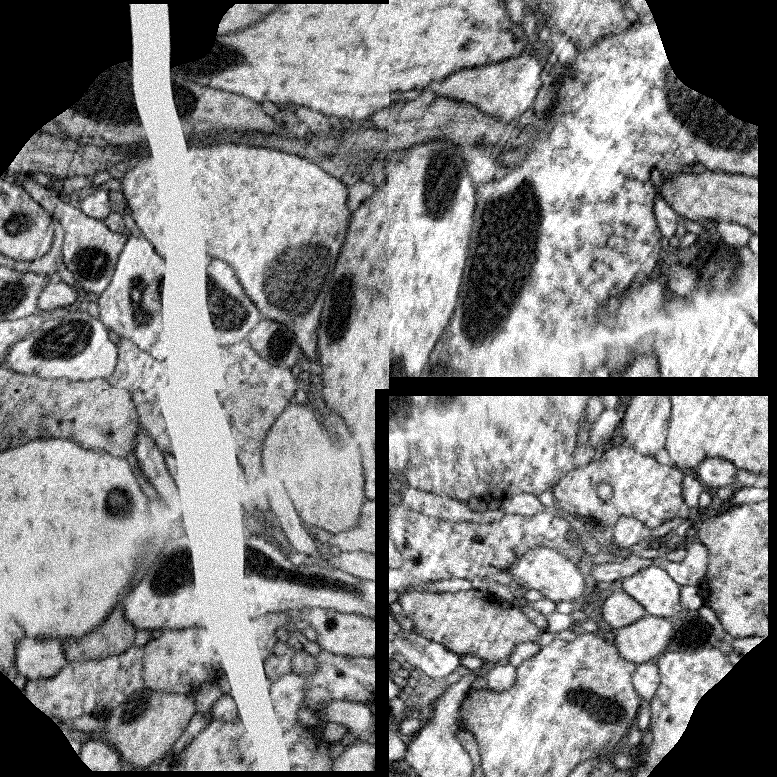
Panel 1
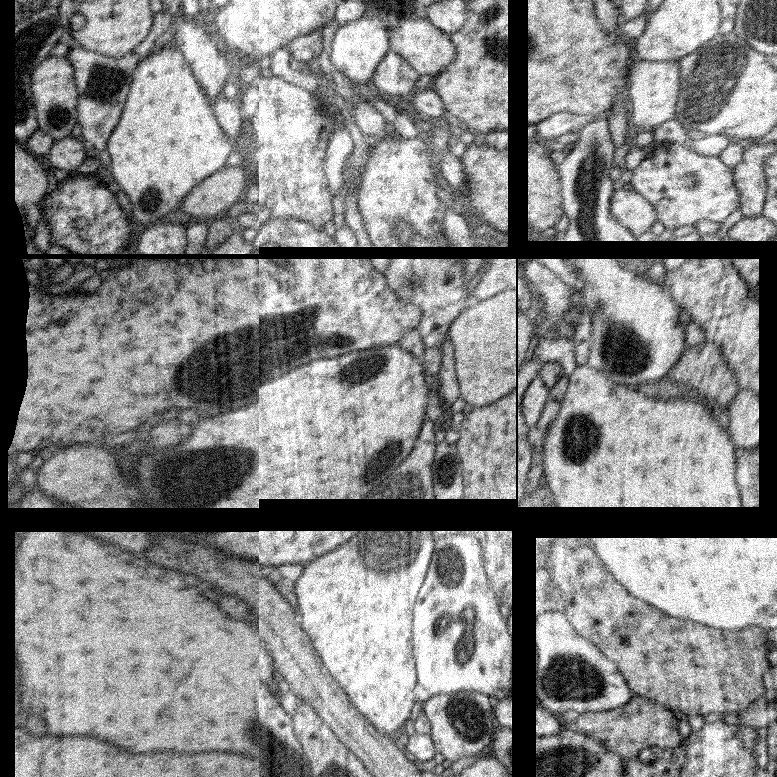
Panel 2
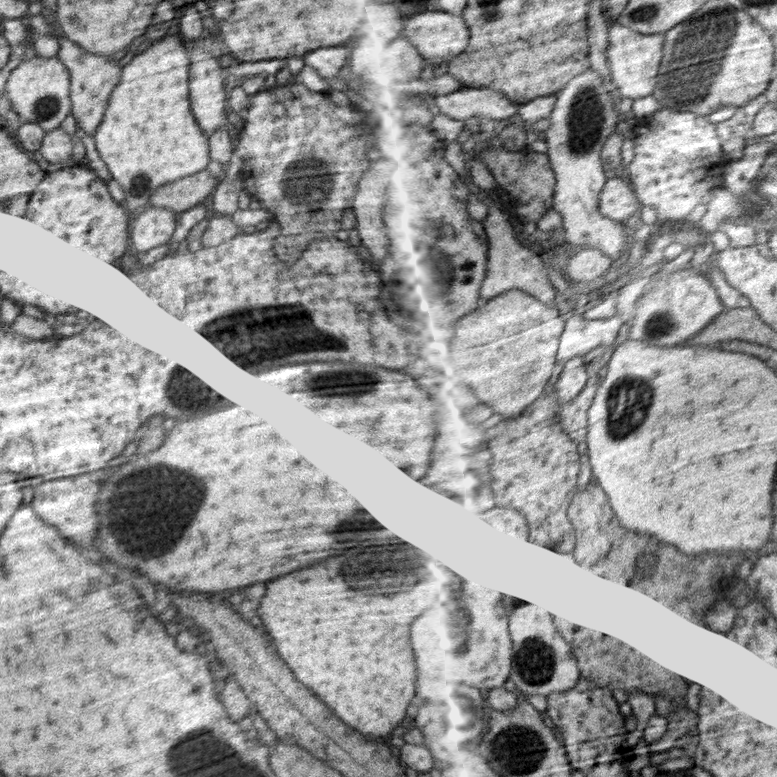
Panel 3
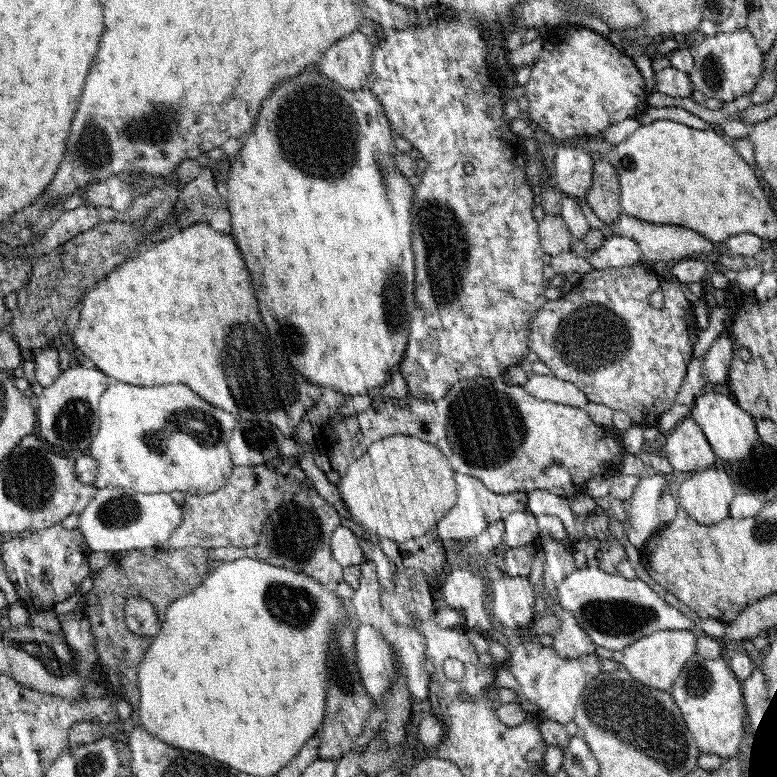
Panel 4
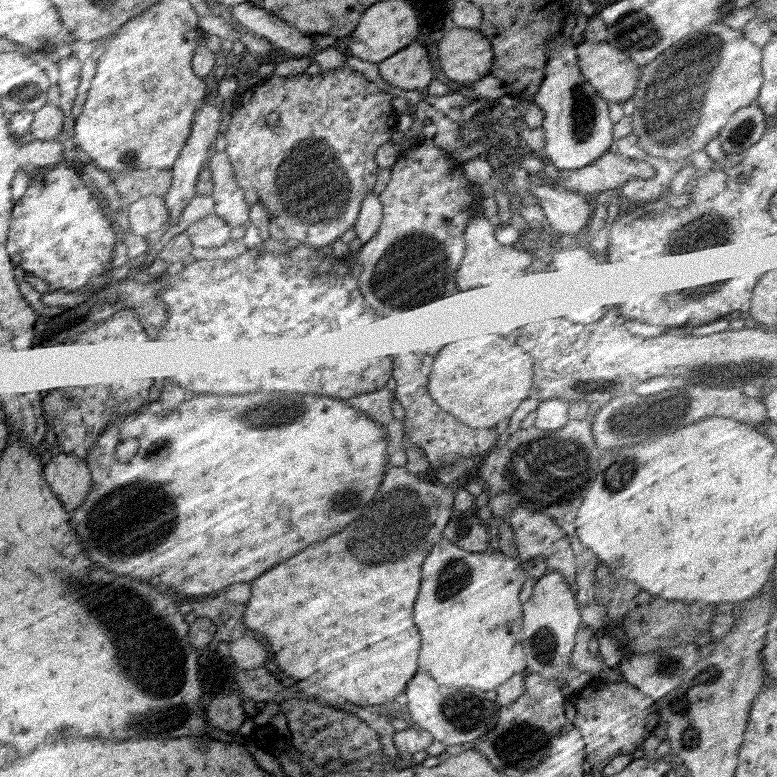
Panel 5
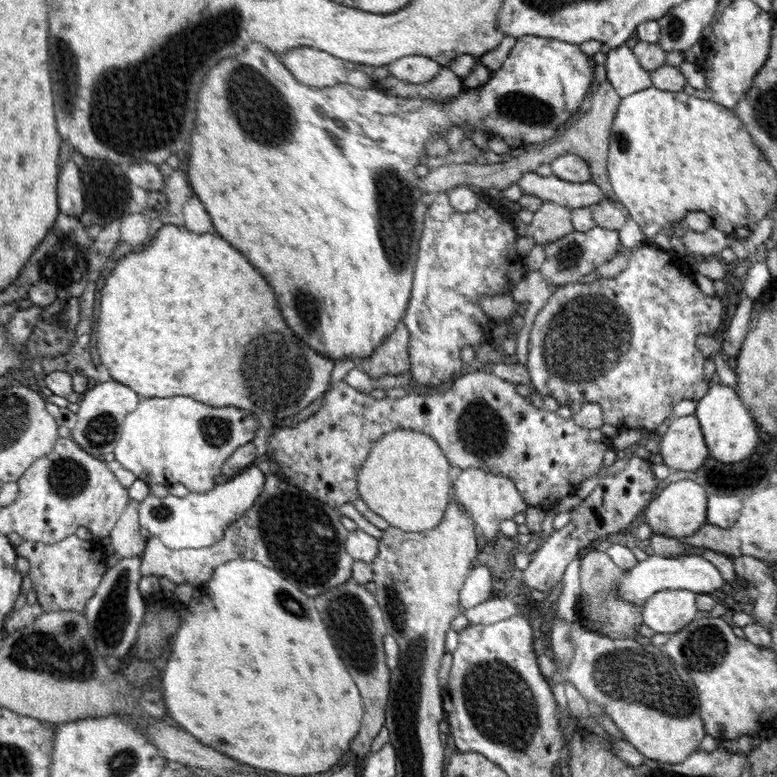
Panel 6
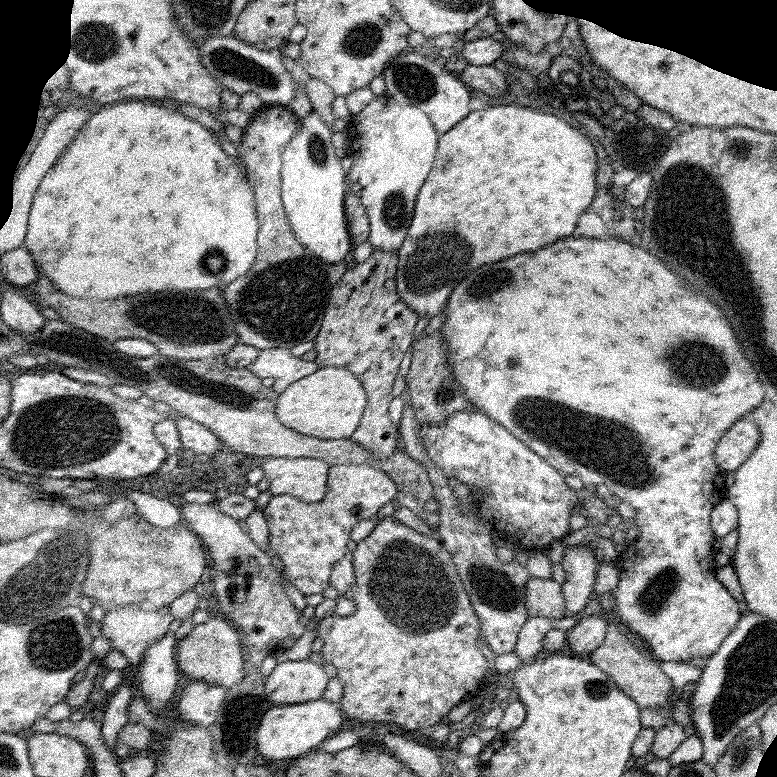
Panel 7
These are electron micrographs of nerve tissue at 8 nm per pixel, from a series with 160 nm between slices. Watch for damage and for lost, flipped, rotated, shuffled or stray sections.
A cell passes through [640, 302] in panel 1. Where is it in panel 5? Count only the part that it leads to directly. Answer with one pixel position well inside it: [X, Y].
[146, 216]

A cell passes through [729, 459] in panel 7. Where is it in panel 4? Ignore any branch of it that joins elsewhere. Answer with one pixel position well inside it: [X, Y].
[347, 63]

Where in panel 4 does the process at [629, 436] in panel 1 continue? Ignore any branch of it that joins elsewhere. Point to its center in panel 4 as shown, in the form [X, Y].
[604, 192]

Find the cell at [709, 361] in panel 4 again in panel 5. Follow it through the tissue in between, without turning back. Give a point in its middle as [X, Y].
[257, 21]

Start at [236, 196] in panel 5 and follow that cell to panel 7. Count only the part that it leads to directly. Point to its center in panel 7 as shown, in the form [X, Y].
[494, 588]

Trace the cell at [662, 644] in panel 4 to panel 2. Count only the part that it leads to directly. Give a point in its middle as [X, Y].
[653, 87]

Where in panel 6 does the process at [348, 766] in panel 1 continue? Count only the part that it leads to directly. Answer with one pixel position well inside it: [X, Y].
[652, 699]

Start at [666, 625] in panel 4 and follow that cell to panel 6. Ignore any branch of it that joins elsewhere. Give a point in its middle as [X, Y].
[690, 572]

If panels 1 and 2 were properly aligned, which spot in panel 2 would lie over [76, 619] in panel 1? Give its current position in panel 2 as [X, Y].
[706, 419]

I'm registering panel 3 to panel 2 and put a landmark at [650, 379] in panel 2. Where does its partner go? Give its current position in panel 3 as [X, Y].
[697, 338]

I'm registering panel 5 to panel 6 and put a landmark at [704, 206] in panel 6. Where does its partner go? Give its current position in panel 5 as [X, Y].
[192, 70]

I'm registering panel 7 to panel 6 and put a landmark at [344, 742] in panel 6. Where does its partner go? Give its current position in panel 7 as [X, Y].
[45, 270]

